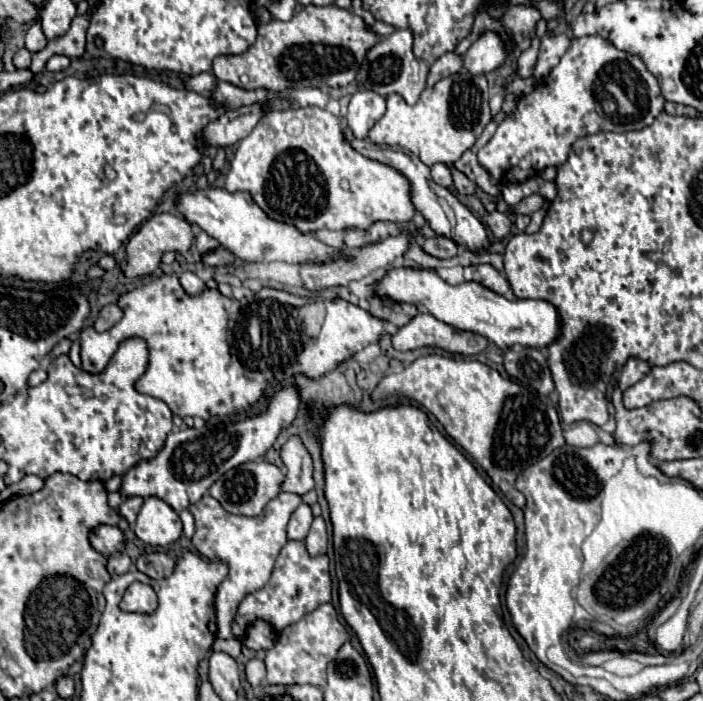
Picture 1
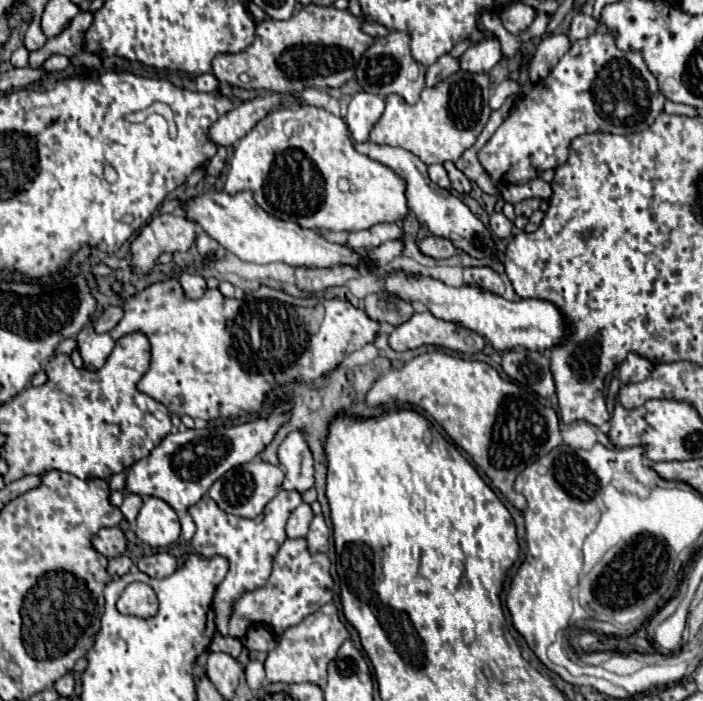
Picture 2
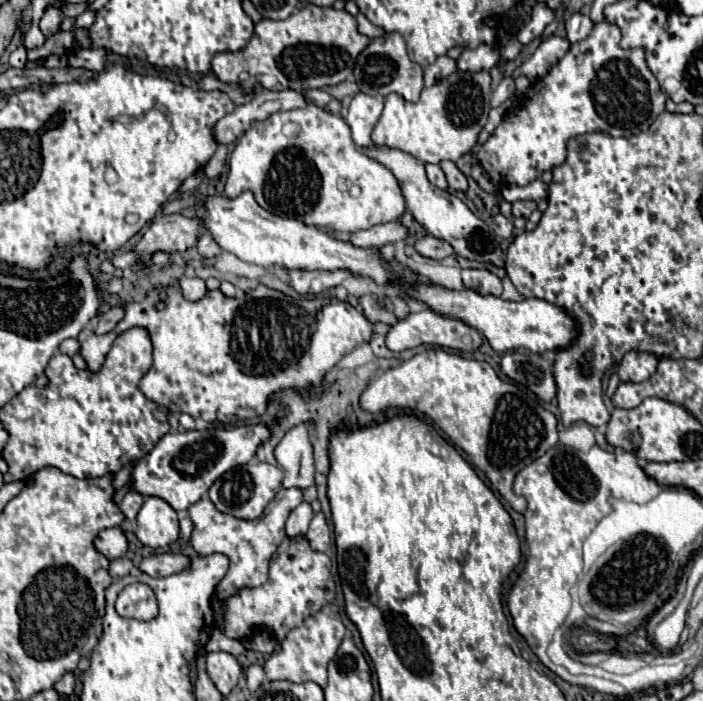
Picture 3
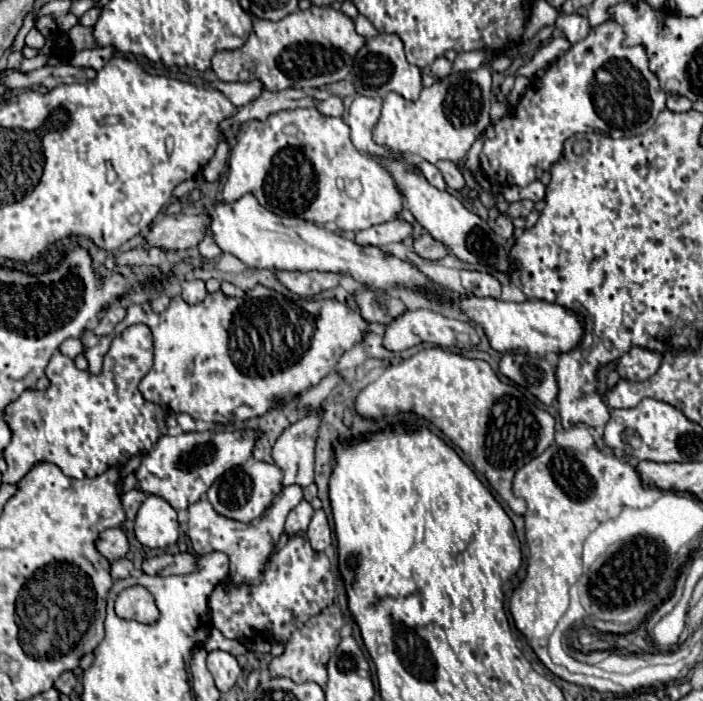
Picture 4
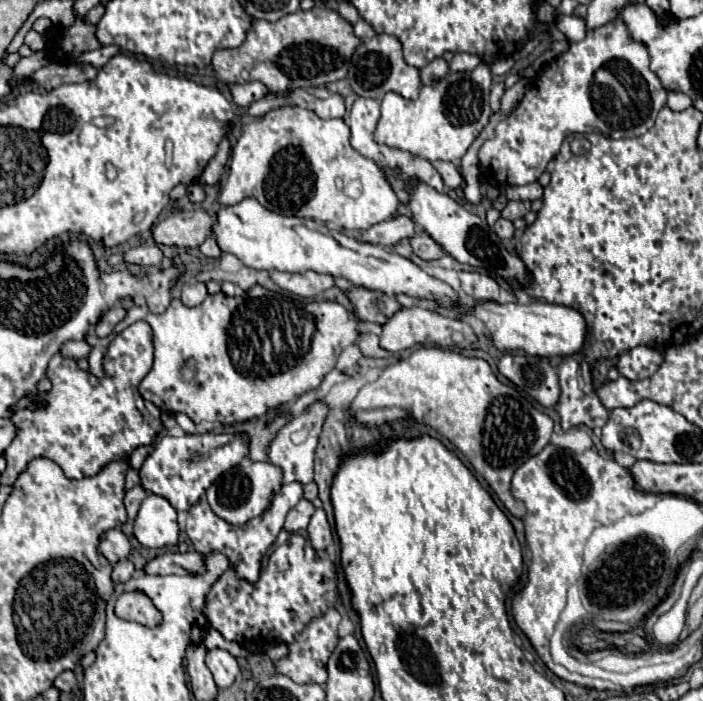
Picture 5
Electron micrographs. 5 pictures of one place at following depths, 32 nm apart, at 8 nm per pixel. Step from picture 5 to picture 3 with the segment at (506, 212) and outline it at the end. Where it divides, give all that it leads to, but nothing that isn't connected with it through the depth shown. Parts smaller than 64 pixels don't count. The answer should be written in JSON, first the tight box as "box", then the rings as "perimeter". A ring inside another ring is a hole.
{"box":[512,200,538,218],"perimeter":[[[534,200],[514,202],[514,204],[512,204],[512,214],[514,214],[514,216],[524,216],[524,218],[528,218],[536,208],[538,208],[538,204],[536,204]]]}

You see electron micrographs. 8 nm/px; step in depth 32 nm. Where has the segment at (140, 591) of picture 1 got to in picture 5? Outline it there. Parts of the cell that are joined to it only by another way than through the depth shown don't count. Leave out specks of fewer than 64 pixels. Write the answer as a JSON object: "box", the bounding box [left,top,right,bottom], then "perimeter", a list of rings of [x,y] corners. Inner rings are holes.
{"box":[116,592,160,626],"perimeter":[[[122,592],[116,600],[116,616],[124,618],[124,620],[134,620],[138,624],[144,626],[156,626],[160,624],[160,612],[158,608],[152,604],[152,600],[138,592]]]}

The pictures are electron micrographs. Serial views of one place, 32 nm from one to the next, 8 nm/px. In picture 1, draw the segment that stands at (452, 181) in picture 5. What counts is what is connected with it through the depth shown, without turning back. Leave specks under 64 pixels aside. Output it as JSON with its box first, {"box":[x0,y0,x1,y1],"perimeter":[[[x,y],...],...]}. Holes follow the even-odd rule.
{"box":[448,164,476,196],"perimeter":[[[448,164],[448,168],[452,168],[452,176],[454,176],[454,188],[458,194],[462,196],[472,196],[476,192],[476,184],[472,180],[468,180],[462,172],[458,172],[452,164]]]}

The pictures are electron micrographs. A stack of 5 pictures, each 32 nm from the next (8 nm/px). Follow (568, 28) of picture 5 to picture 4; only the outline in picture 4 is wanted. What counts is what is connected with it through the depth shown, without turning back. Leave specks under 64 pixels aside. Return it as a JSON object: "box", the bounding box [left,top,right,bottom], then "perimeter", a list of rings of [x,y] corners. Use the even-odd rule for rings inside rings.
{"box":[556,14,590,44],"perimeter":[[[560,14],[556,20],[556,26],[560,30],[564,30],[570,44],[584,40],[584,36],[588,36],[588,32],[590,32],[588,18],[580,16],[580,14]]]}

